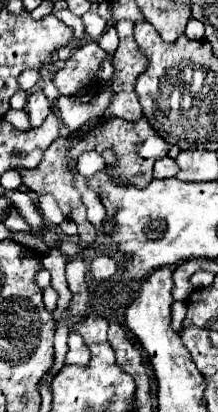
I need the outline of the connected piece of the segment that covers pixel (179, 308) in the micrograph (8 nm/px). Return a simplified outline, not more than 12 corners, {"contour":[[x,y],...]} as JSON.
{"contour":[[173,302],[171,318],[177,332],[183,330],[185,302]]}

